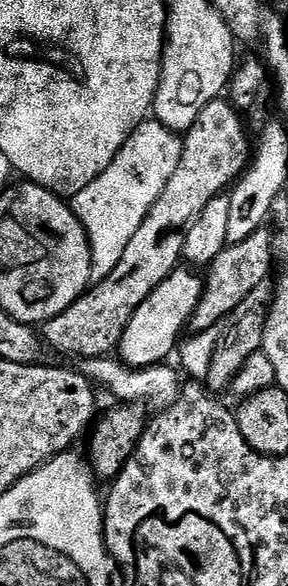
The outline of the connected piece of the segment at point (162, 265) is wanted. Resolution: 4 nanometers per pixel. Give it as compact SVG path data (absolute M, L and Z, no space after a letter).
M215 101L207 105L206 108L200 112L196 117L195 123L190 127L182 139L182 156L180 157L180 165L176 165L176 173L172 173L172 177L168 181L168 185L164 185L164 193L160 193L160 197L156 201L156 205L152 207L148 213L148 217L144 221L144 225L140 225L140 229L136 229L136 237L132 237L132 241L128 241L128 249L124 249L124 257L120 257L120 265L116 265L116 269L112 269L112 273L107 279L95 282L93 286L87 290L85 295L81 295L71 305L71 307L64 313L60 313L56 317L52 317L48 322L41 324L40 335L44 340L45 346L50 347L54 351L63 351L66 355L75 355L78 359L93 359L98 361L103 357L109 356L111 352L117 348L124 337L124 329L128 329L128 321L132 321L132 317L136 313L136 309L140 309L140 305L144 305L144 301L151 295L151 293L162 284L164 280L170 276L174 271L179 270L180 264L183 262L182 250L184 249L184 241L188 229L192 229L192 225L196 225L196 221L200 217L200 213L204 213L204 209L208 209L208 203L216 198L216 196L223 194L231 185L238 182L242 178L251 158L252 158L252 139L246 136L246 127L242 124L243 117L229 102Z

